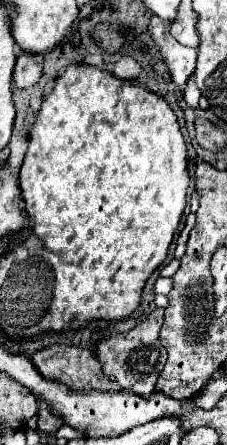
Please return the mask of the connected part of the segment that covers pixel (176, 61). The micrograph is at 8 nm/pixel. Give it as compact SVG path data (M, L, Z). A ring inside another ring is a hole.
M153 16L151 18L151 24L149 24L149 34L155 40L155 44L159 46L159 52L161 52L161 56L165 58L165 62L169 66L169 72L171 72L173 82L179 88L183 88L185 82L187 82L187 78L195 70L197 50L195 48L181 46L179 42L175 42L173 36L169 34L169 24L171 24L169 20L163 20L159 16Z

